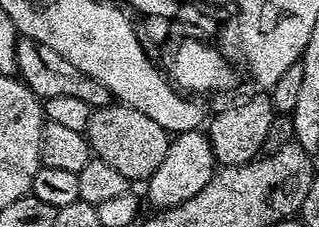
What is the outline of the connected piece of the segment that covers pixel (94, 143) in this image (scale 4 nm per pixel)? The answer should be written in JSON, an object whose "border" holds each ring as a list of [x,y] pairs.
{"border":[[[121,104],[91,109],[85,135],[87,142],[90,143],[93,157],[104,160],[104,164],[116,168],[116,172],[121,172],[134,184],[150,179],[152,172],[160,168],[160,163],[164,160],[164,152],[168,152],[171,139],[168,131],[160,128],[156,120],[144,116],[144,112],[136,108]]]}

